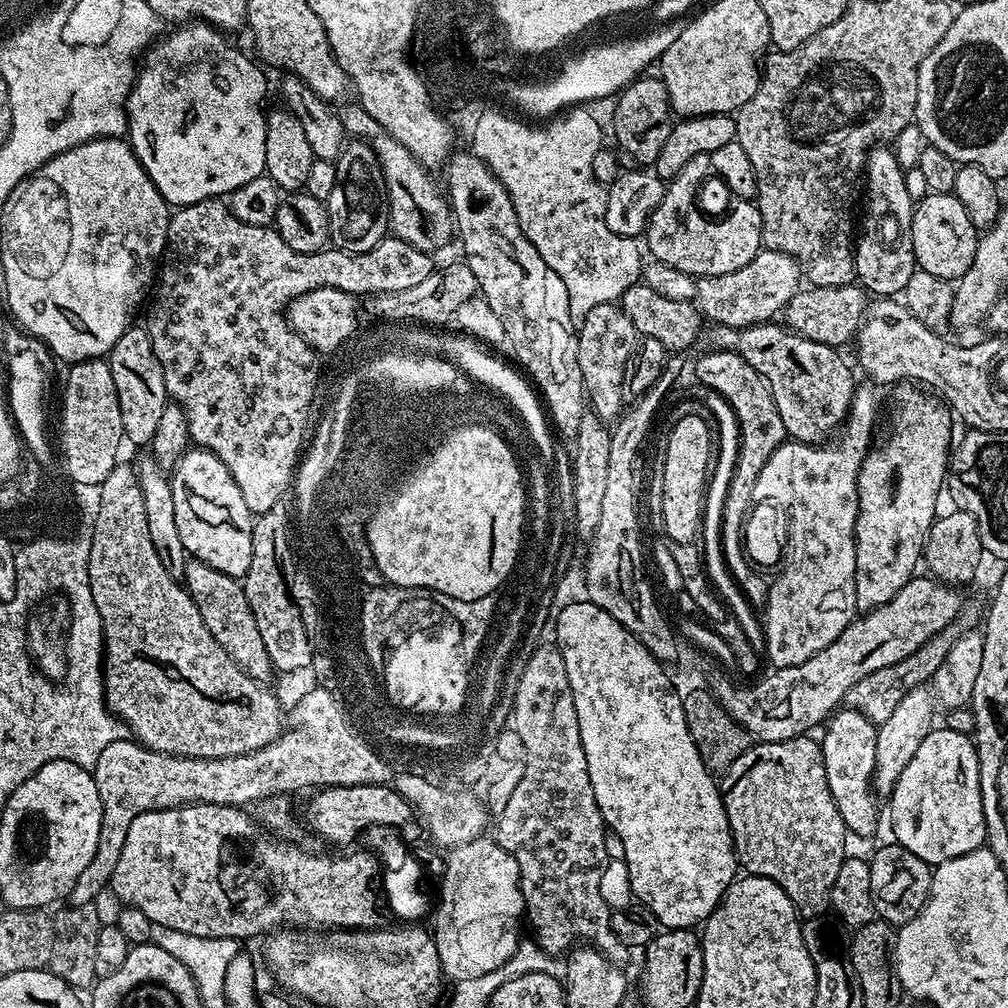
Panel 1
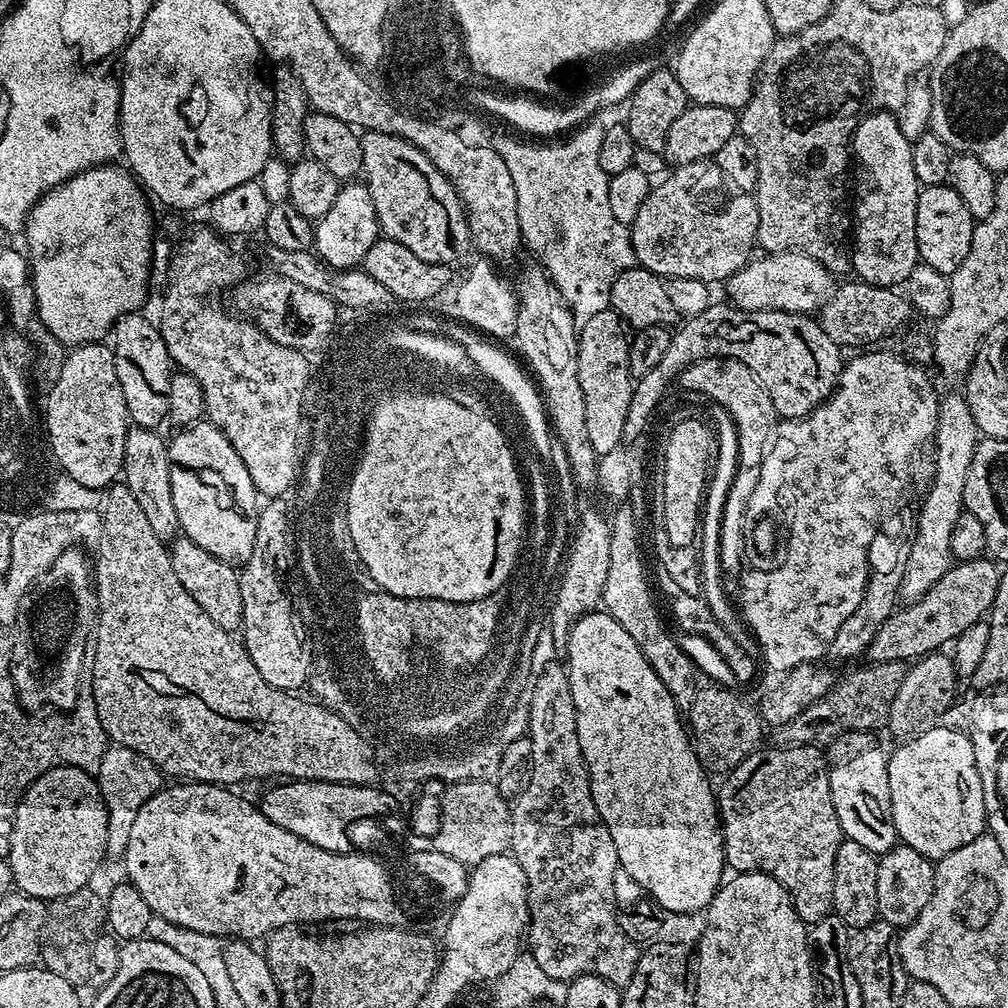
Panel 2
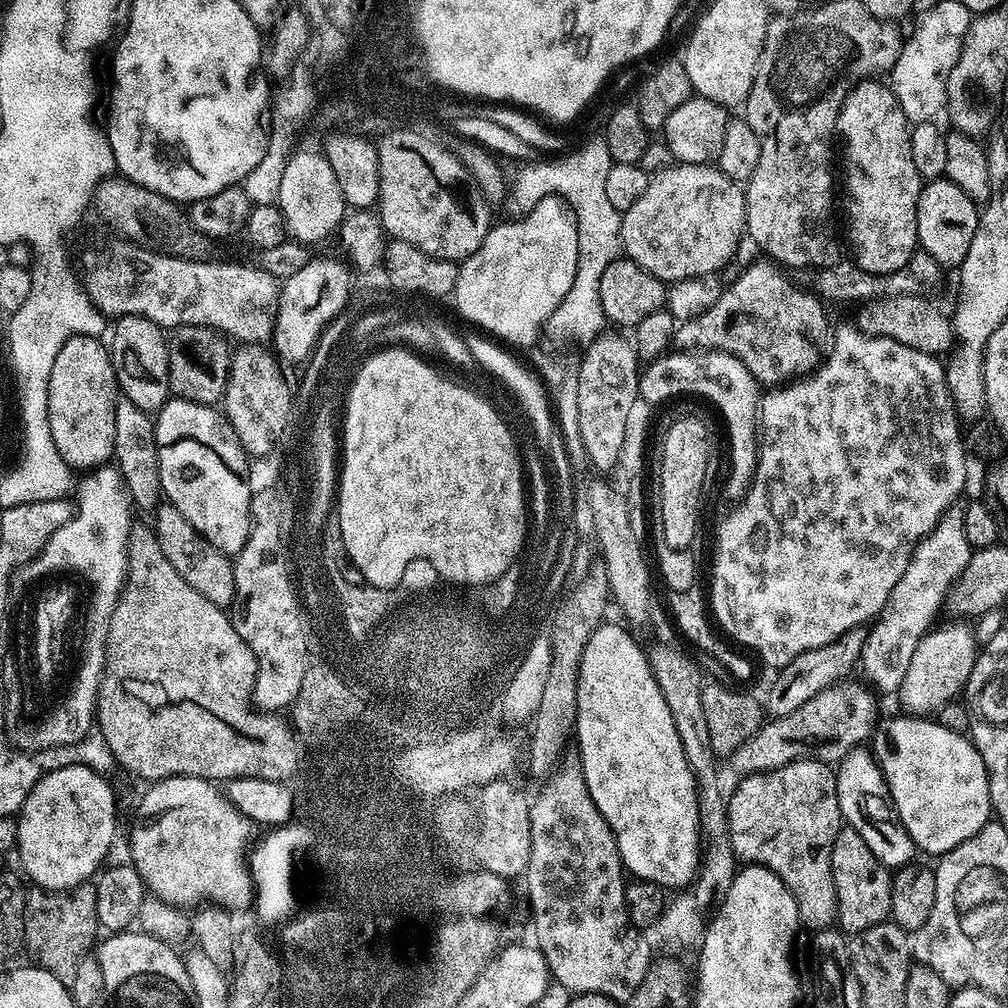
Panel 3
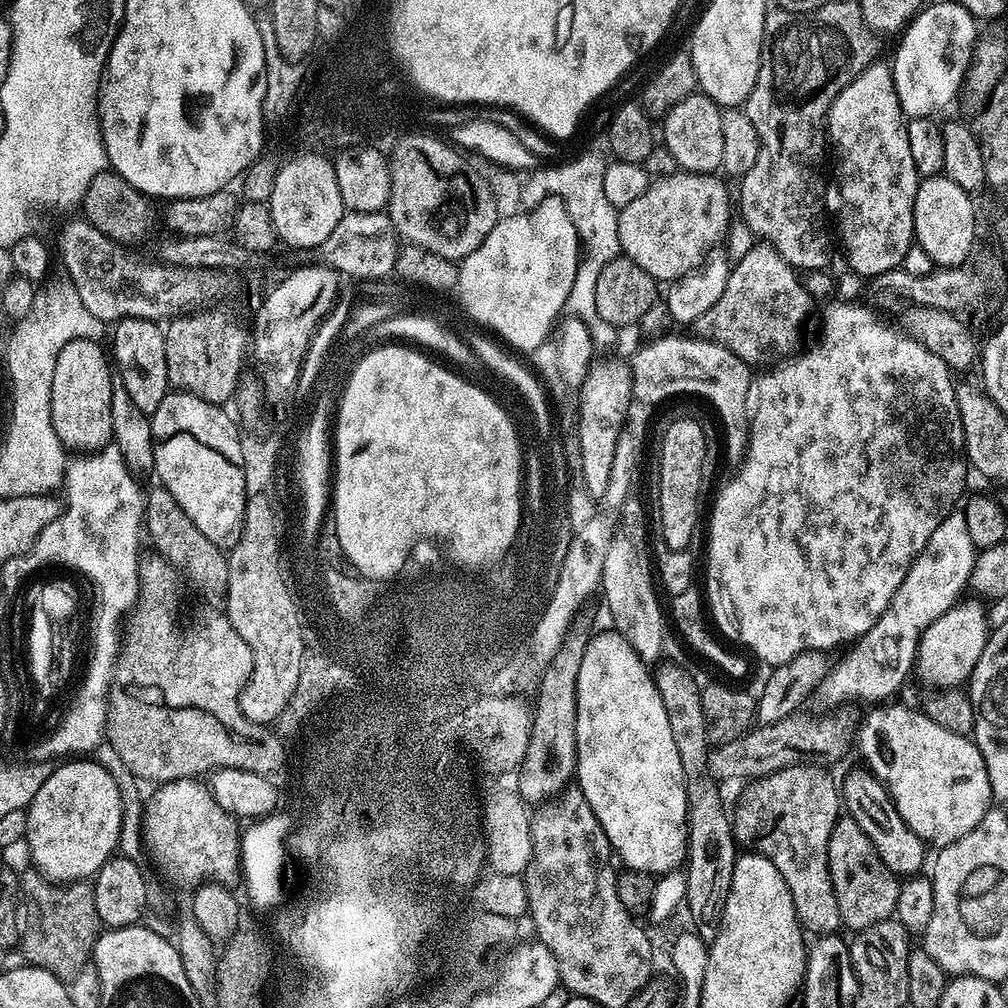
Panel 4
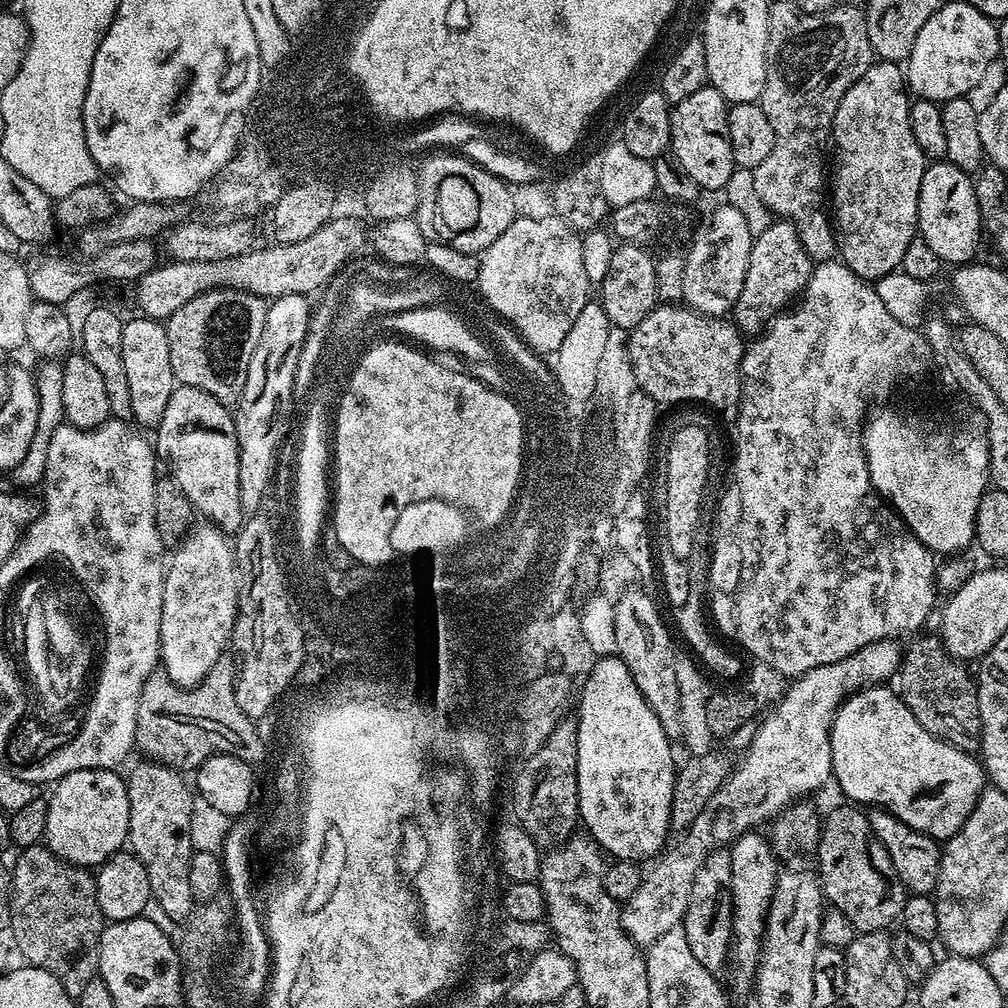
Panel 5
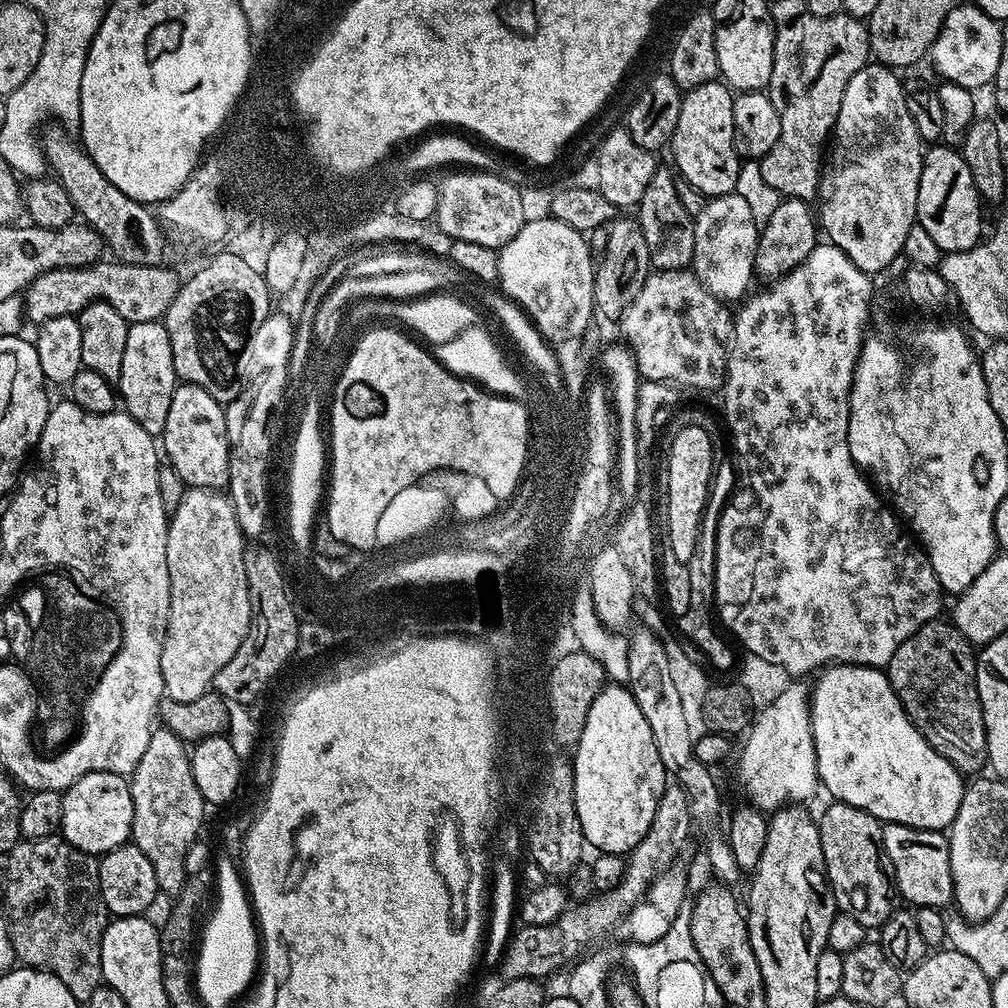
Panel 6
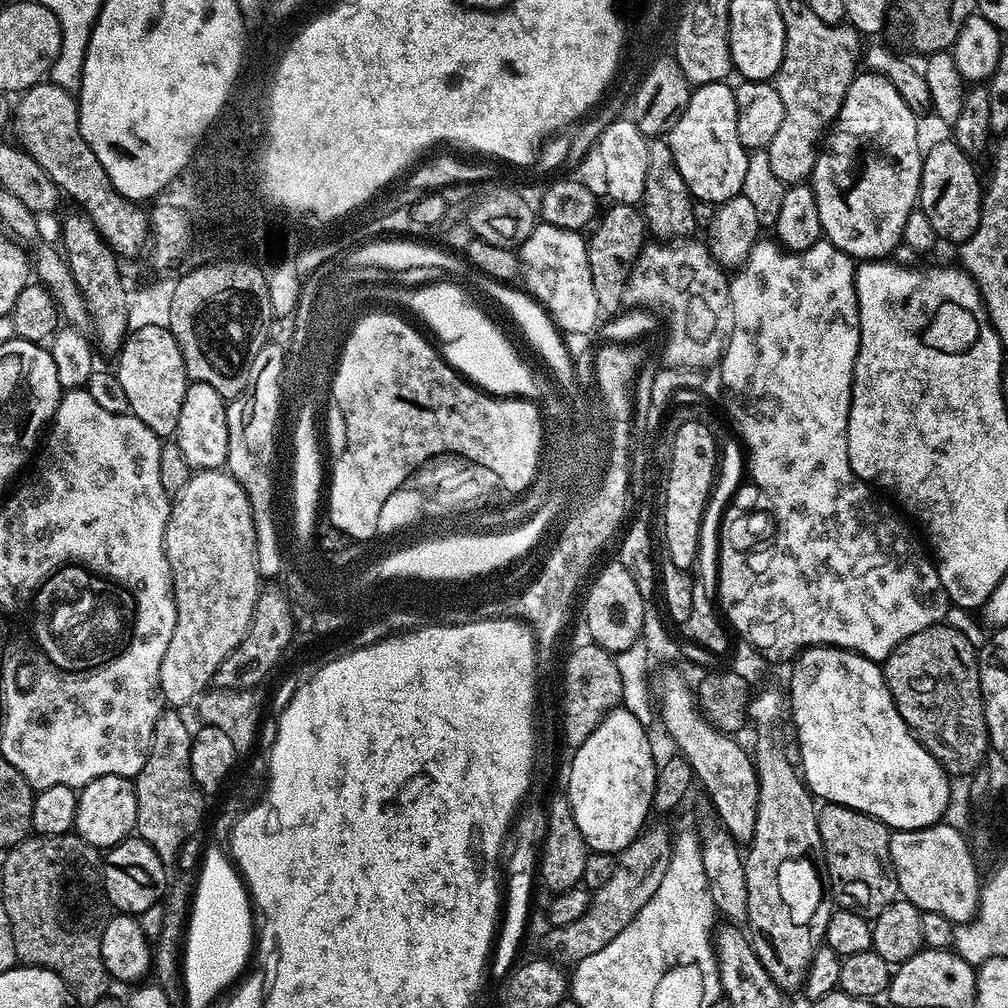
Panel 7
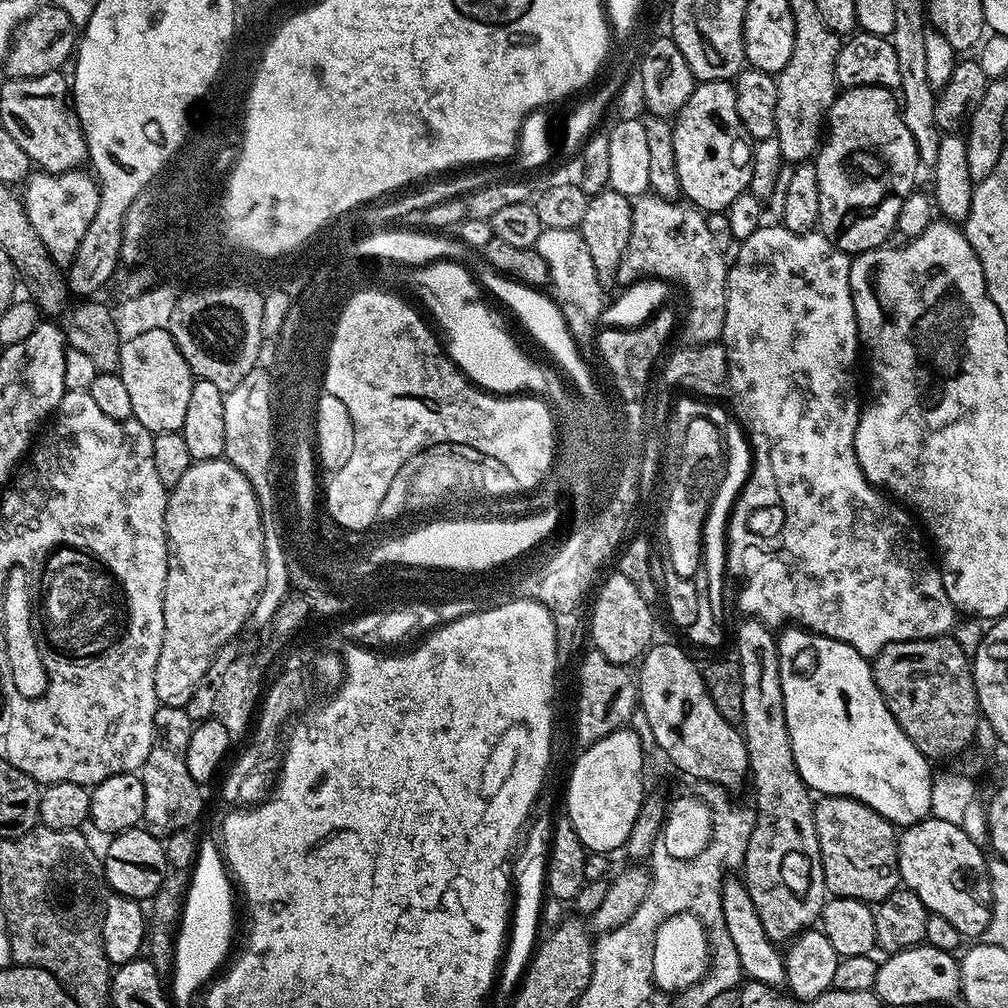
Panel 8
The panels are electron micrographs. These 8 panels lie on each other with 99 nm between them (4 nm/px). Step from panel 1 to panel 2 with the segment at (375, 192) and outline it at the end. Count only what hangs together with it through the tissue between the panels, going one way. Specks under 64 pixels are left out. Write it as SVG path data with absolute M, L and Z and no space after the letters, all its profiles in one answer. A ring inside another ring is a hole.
M348 182L339 189L329 212L315 221L314 252L334 269L355 269L363 265L366 250L370 250L370 246L374 246L374 242L381 239L381 236L374 198L370 198L368 185Z

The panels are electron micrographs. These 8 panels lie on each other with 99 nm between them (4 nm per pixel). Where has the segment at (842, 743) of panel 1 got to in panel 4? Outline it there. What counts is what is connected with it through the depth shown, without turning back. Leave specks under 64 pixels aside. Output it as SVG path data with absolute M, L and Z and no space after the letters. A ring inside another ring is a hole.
M866 770L850 773L844 784L842 780L842 804L847 815L852 816L854 822L862 826L862 830L866 830L866 838L874 842L882 862L886 862L886 866L890 866L890 870L895 872L897 877L911 878L923 869L920 867L924 864L924 841L904 824L890 794L875 776Z

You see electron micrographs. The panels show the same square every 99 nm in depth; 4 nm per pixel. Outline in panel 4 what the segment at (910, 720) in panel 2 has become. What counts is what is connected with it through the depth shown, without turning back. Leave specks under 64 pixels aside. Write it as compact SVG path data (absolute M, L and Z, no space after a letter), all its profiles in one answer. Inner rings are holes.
M961 599L942 618L927 628L920 636L920 645L916 651L915 671L920 671L926 680L932 680L939 687L959 687L969 683L972 671L982 658L982 650L990 635L989 609L976 600Z

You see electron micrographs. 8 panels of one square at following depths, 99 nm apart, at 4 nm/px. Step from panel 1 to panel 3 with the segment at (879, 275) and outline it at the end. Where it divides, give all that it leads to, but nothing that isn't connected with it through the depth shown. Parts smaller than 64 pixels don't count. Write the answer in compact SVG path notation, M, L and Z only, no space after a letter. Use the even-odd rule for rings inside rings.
M879 79L863 80L861 84L857 84L848 97L844 100L844 109L840 112L840 122L838 125L838 136L845 140L848 145L844 148L844 184L848 187L848 240L852 243L852 256L857 268L861 272L869 272L870 274L890 274L891 272L903 272L908 267L908 260L918 251L918 241L916 239L916 231L918 230L918 198L922 181L918 170L914 170L914 158L910 158L910 123L906 118L906 114L899 106L898 98L892 92L891 87L887 83L881 82Z

